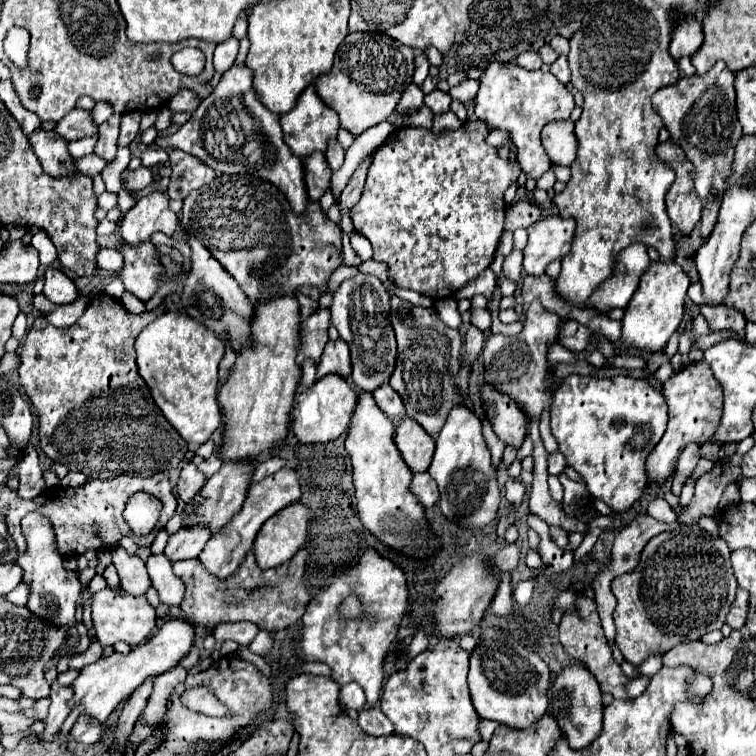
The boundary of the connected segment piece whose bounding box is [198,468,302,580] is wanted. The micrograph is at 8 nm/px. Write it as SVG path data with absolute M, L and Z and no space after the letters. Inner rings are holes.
M282 468L282 470L278 470L276 474L266 476L264 480L260 480L260 482L256 482L256 484L250 486L248 496L246 496L246 500L244 500L244 504L242 504L242 510L240 510L220 532L216 532L216 534L206 542L204 550L202 550L200 556L198 556L198 560L204 564L204 568L206 568L212 576L224 580L224 578L228 578L228 576L232 576L232 574L236 572L236 568L240 566L240 562L242 562L242 560L246 558L246 554L250 552L252 542L254 542L260 526L262 526L270 516L274 516L276 512L280 512L284 506L288 506L288 504L292 504L292 502L296 502L296 500L300 498L302 492L300 492L298 478L300 478L300 474L296 472L296 468Z

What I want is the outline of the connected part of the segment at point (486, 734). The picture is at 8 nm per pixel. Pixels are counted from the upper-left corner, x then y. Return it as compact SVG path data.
M482 719L479 724L479 732L483 741L489 742L494 734L495 729L500 724L496 721Z

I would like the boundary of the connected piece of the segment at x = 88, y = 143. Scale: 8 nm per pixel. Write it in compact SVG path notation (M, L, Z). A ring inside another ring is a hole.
M86 136L86 138L80 138L80 140L70 142L68 144L68 150L70 150L70 154L74 154L78 158L78 156L92 154L94 152L94 146L96 146L96 136Z

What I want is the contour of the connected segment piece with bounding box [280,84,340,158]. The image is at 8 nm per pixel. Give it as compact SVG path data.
M314 84L306 86L306 90L298 96L296 106L280 116L280 124L282 124L282 132L286 138L286 144L290 146L290 150L294 154L298 154L300 158L306 158L308 154L316 152L316 150L326 150L326 142L330 138L336 138L336 132L340 128L338 124L338 114L334 114L334 110L330 110L316 94Z

